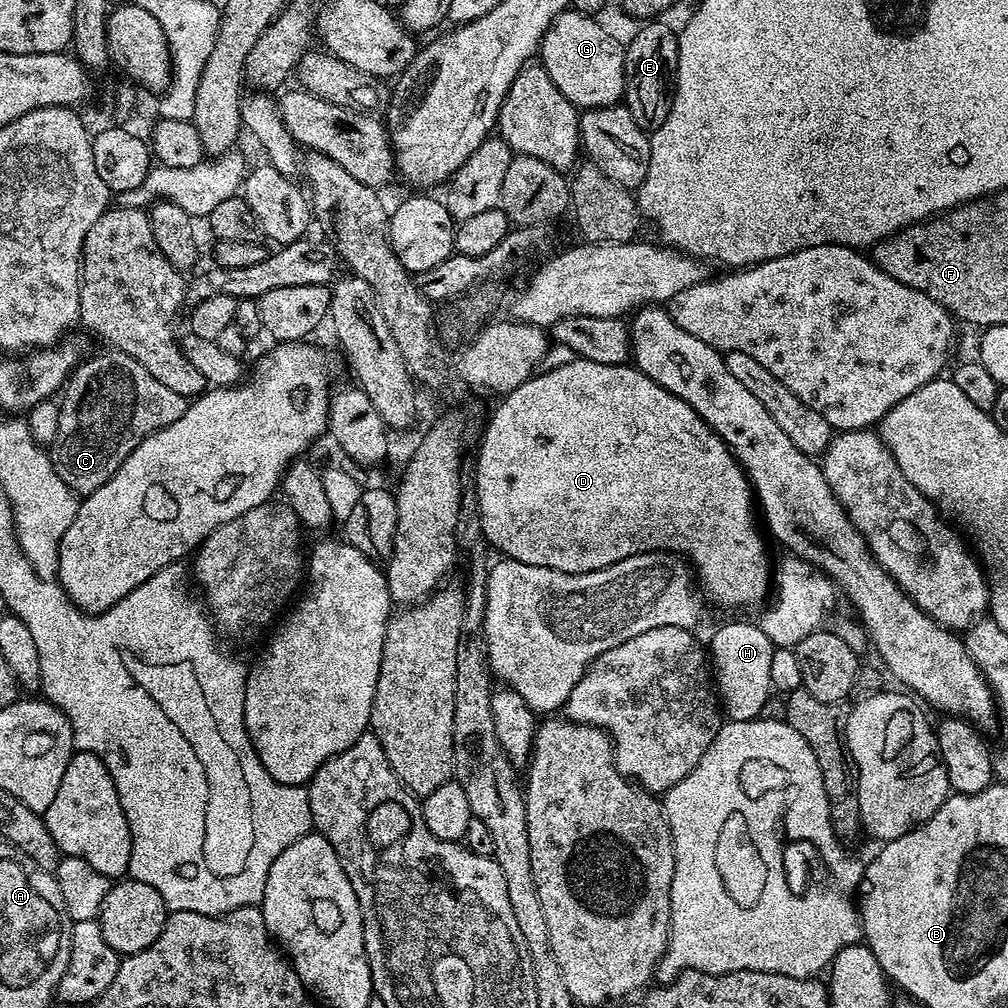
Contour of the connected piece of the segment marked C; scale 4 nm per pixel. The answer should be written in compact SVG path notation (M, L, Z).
M107 351L93 360L85 359L77 367L63 389L64 400L59 401L58 434L51 442L50 455L58 478L62 478L62 482L66 482L66 486L77 494L98 490L98 486L102 486L115 474L118 466L126 462L130 453L147 436L170 426L170 422L178 422L178 418L186 414L190 403L189 397L174 394L174 390L162 386L162 382L158 382L158 378L154 378L146 366L134 362L134 358L125 352Z

